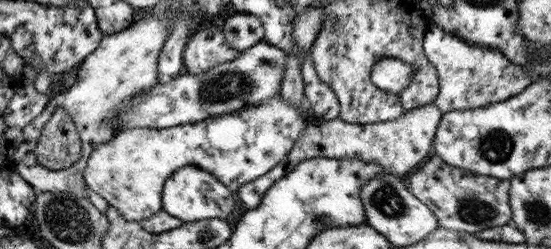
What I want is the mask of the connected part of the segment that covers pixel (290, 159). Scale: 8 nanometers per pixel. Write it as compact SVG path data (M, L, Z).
M430 103L422 105L422 108L409 109L394 120L376 124L350 124L339 116L331 120L314 119L313 124L306 126L305 132L295 140L290 152L276 166L272 166L266 174L238 186L238 198L246 208L256 208L271 184L288 174L302 160L314 157L358 158L365 165L380 166L386 173L403 178L408 172L414 172L432 154L432 143L440 116L441 112Z

